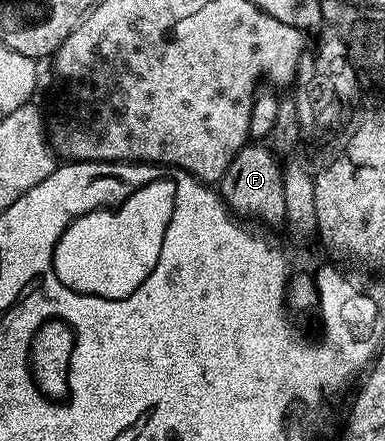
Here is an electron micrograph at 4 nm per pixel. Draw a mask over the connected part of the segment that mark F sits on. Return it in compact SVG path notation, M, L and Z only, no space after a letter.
M246 143L231 159L219 182L222 201L238 218L254 217L269 225L280 226L285 220L282 162L265 143Z

